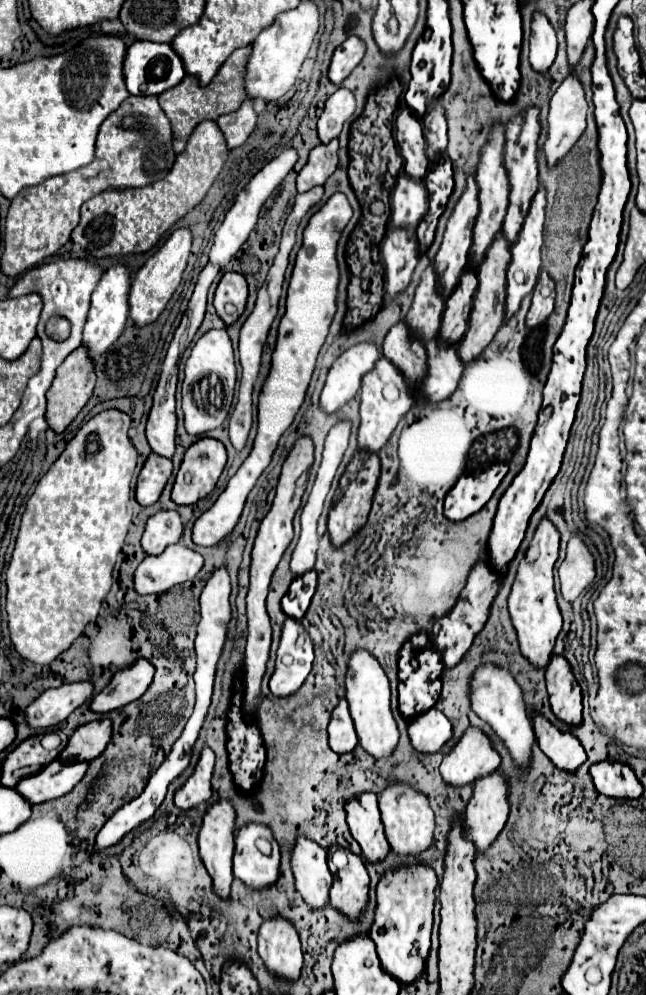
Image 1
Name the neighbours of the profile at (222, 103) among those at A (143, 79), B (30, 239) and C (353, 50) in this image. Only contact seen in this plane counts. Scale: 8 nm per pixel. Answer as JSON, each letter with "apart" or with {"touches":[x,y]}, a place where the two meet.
{"A":{"touches":[170,87]},"B":{"touches":[170,124]},"C":"apart"}

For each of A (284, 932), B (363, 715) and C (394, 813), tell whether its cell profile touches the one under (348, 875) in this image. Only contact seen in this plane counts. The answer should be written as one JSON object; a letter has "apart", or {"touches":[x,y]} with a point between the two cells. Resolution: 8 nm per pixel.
{"A":"apart","B":"apart","C":"apart"}

